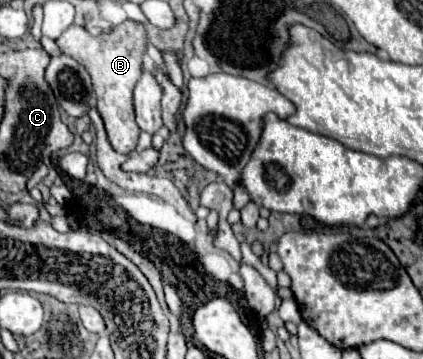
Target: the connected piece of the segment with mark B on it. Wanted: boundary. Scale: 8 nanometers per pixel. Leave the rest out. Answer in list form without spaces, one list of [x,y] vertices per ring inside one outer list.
[[[126,20],[120,26],[116,26],[110,34],[102,36],[90,36],[82,26],[70,26],[56,44],[66,56],[72,56],[76,62],[80,62],[88,74],[92,76],[92,86],[98,98],[98,112],[104,118],[108,140],[112,148],[120,154],[130,154],[140,136],[140,128],[134,120],[134,104],[132,104],[132,92],[136,82],[142,76],[142,56],[148,46],[146,28],[138,22]]]

